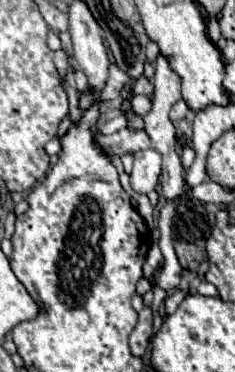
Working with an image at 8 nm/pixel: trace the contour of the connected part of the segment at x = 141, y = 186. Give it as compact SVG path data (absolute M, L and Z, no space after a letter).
M147 149L135 153L135 165L129 175L129 183L135 193L139 195L151 193L159 181L159 175L161 175L161 155L157 155L157 151Z

